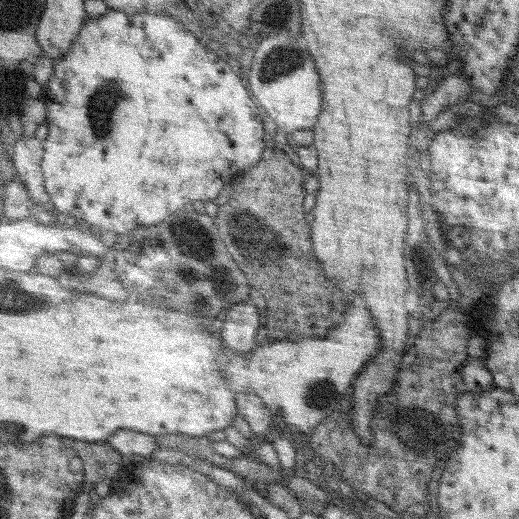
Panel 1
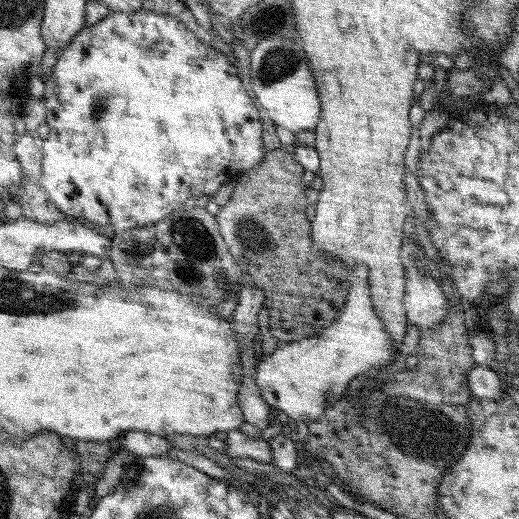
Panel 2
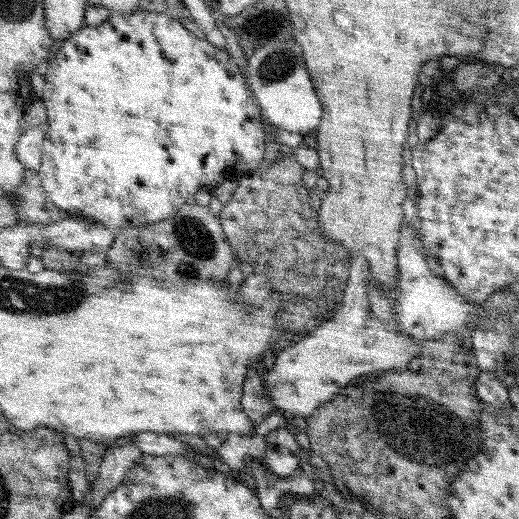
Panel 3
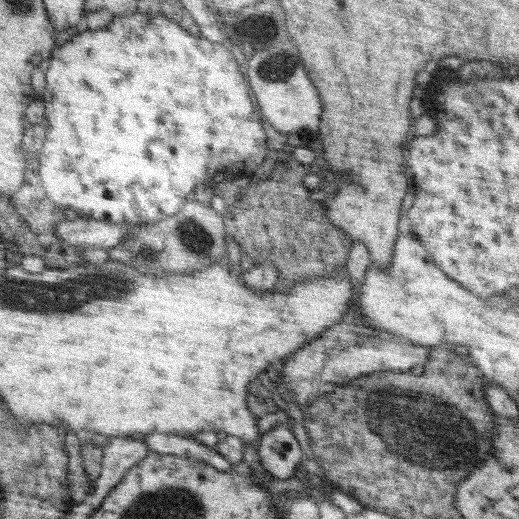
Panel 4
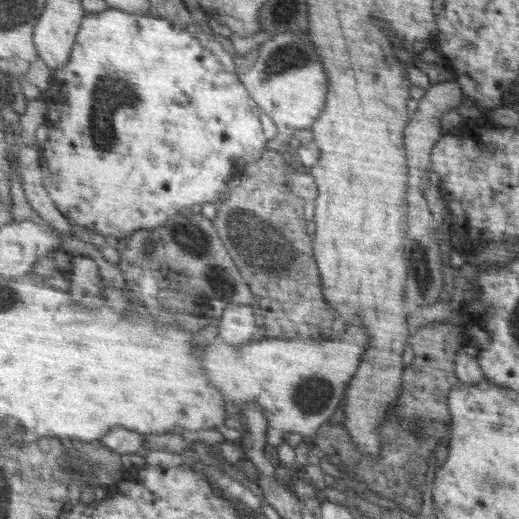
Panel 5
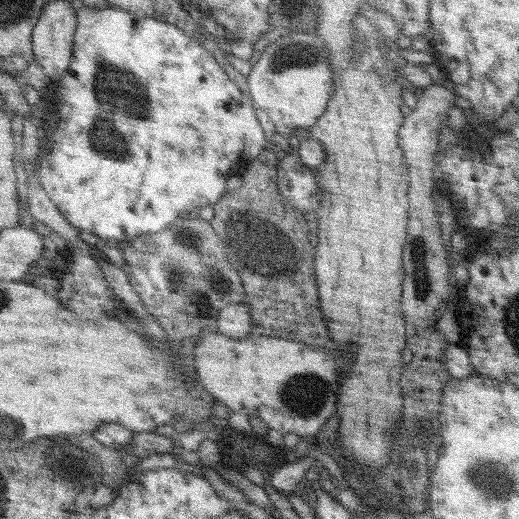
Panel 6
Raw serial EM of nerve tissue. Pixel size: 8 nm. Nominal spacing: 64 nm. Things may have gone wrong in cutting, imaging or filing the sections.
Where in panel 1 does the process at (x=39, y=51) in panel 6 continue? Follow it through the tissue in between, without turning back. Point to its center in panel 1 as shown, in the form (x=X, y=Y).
(x=65, y=17)

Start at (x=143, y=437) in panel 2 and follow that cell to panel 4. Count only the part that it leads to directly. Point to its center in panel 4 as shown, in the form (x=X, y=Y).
(x=169, y=444)

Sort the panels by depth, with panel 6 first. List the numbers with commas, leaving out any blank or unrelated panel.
6, 5, 1, 2, 3, 4

